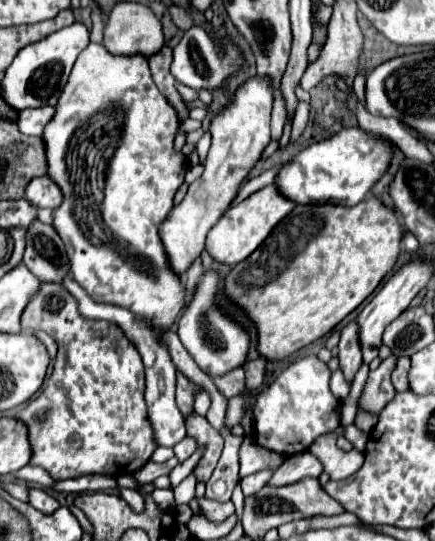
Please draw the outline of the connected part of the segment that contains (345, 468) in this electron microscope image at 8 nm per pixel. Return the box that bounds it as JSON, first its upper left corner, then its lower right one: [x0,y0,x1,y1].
[309,434,363,476]

